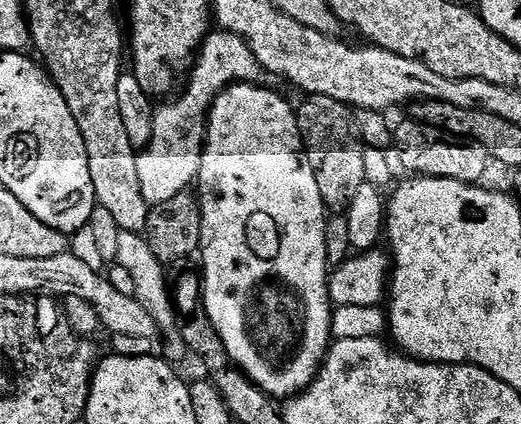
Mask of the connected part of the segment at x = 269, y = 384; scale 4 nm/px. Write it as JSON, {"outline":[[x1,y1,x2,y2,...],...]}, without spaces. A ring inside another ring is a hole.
{"outline":[[255,82,246,84,232,84,230,88,219,93,213,103,211,111,207,114,207,130,205,133,205,147,201,158,201,170,197,181,197,195,199,207,203,210,203,243,201,245,201,257,203,256,202,301,201,308,206,319,211,320,212,326,220,335,221,342,225,344,225,350,236,368,243,372,257,387,267,396,272,398,290,398,298,396,304,388,315,381,323,367,323,360,327,356,327,349,333,343,331,335,331,317,333,305,331,296,327,292,327,277,329,265,326,256,325,228,329,217,329,209,321,198,321,190,317,190,317,178,313,166,309,162,306,152,303,150,303,139,299,133,299,118,296,109,283,96,278,96,271,88,258,88],[293,270,303,270,307,276,289,274],[267,276,273,276,273,288,267,288],[275,276,279,276,281,284,275,288]]}

